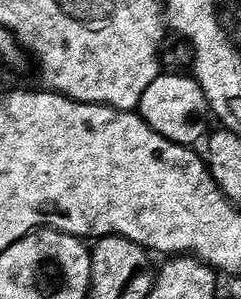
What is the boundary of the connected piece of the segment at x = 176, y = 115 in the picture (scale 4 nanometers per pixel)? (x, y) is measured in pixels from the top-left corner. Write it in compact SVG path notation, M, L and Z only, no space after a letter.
M183 72L158 73L157 78L151 80L147 88L143 88L143 96L139 100L137 110L142 120L151 128L155 128L159 136L184 146L193 146L206 137L210 129L211 111L207 96L196 78L188 73L181 73Z

